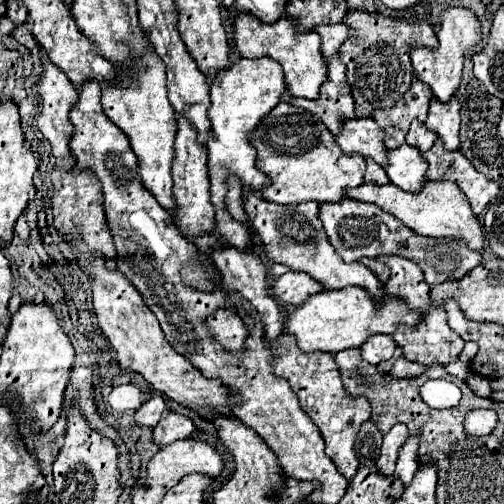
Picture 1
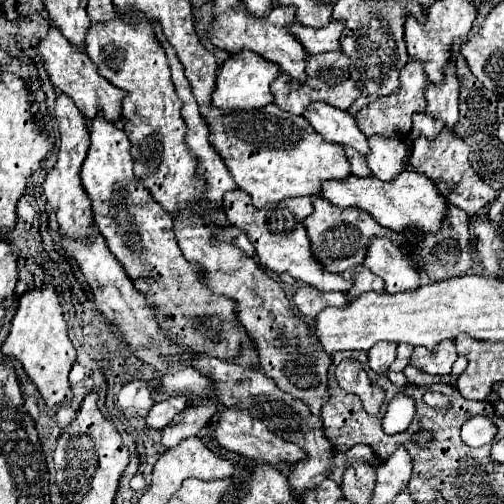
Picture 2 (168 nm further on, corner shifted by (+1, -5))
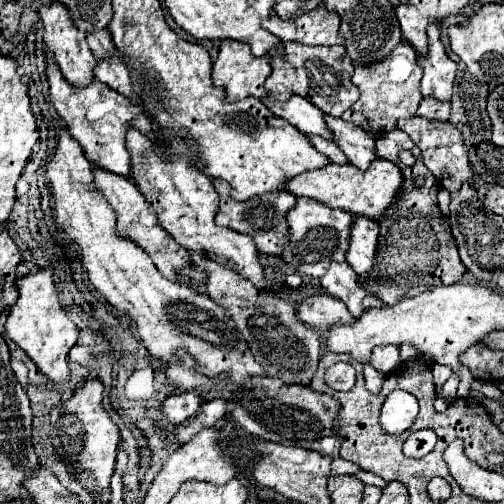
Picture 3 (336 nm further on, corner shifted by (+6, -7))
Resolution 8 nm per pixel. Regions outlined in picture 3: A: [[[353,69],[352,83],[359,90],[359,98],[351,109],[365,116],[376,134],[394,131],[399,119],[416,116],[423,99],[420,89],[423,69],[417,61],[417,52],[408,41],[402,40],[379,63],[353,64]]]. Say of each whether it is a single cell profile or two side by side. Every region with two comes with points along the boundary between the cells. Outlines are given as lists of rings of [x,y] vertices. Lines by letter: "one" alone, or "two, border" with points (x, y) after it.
A: one

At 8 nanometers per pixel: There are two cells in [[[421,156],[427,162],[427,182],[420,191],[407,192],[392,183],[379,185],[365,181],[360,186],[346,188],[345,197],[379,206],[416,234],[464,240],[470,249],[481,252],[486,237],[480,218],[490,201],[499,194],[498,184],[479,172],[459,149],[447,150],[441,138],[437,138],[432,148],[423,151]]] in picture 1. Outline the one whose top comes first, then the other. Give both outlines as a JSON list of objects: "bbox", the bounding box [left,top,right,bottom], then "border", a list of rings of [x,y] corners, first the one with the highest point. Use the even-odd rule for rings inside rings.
[{"bbox":[421,138,499,218],"border":[[[441,138],[421,156],[427,162],[426,179],[456,184],[468,199],[474,216],[482,218],[490,201],[499,194],[498,184],[479,172],[459,149],[447,150]]]},{"bbox":[345,180,486,252],"border":[[[427,180],[418,192],[407,192],[392,183],[379,185],[365,181],[360,186],[346,188],[345,197],[379,206],[381,210],[398,218],[404,226],[421,236],[456,238],[464,240],[470,249],[478,252],[483,250],[486,237],[482,222],[472,213],[463,192],[450,181]]]}]

